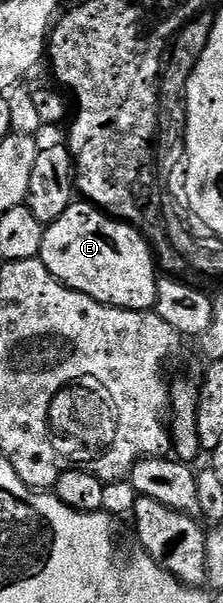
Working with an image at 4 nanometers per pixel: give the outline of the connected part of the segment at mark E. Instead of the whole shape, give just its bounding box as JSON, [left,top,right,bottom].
[39,202,160,311]

